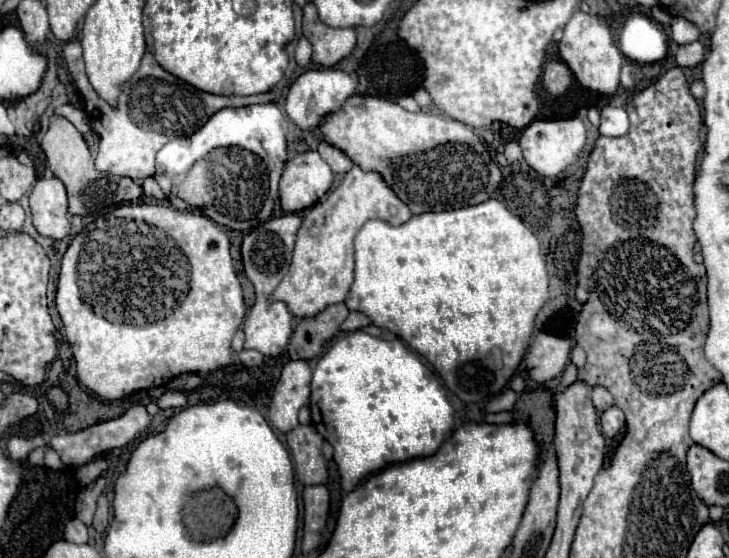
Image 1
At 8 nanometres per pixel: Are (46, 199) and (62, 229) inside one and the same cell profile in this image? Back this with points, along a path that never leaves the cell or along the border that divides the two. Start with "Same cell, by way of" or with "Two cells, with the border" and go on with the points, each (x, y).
Same cell, by way of (62, 217)

